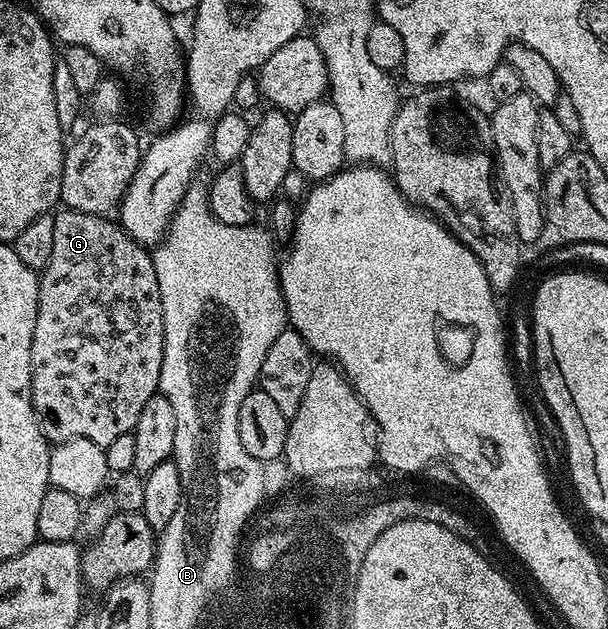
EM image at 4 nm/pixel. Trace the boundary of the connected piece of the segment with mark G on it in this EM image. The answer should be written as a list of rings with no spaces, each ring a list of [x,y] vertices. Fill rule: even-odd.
[[[67,209],[57,210],[54,214],[54,250],[50,252],[50,261],[39,272],[38,313],[34,321],[34,337],[30,345],[30,365],[32,366],[32,408],[38,425],[49,444],[65,443],[71,439],[94,441],[105,448],[117,437],[131,435],[142,417],[142,408],[146,401],[157,394],[162,373],[162,349],[164,348],[164,322],[162,321],[162,297],[158,293],[158,277],[154,273],[152,257],[147,246],[134,242],[124,232],[119,222],[102,215],[78,213]]]

